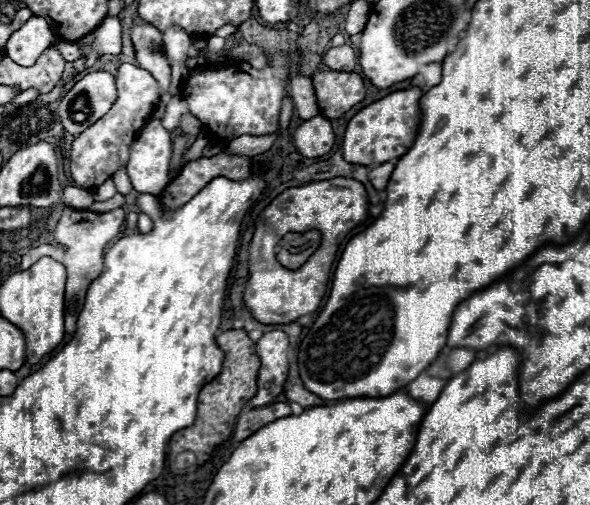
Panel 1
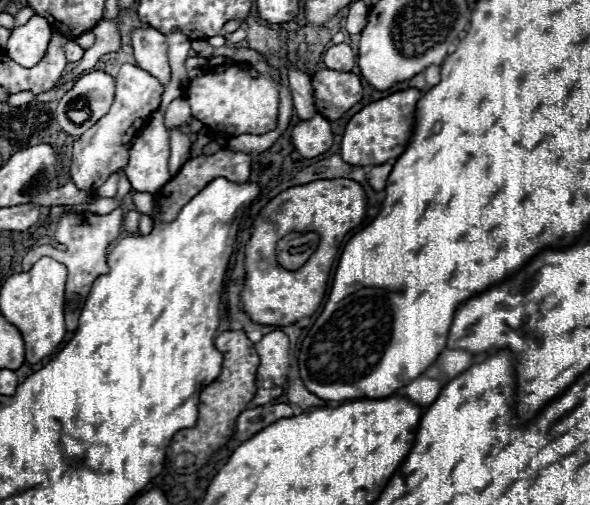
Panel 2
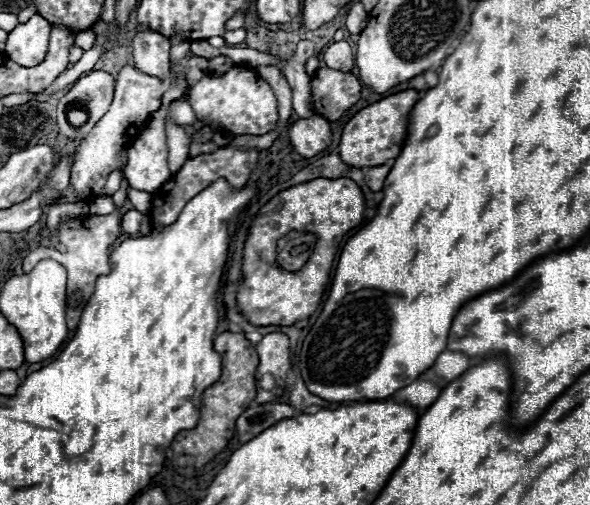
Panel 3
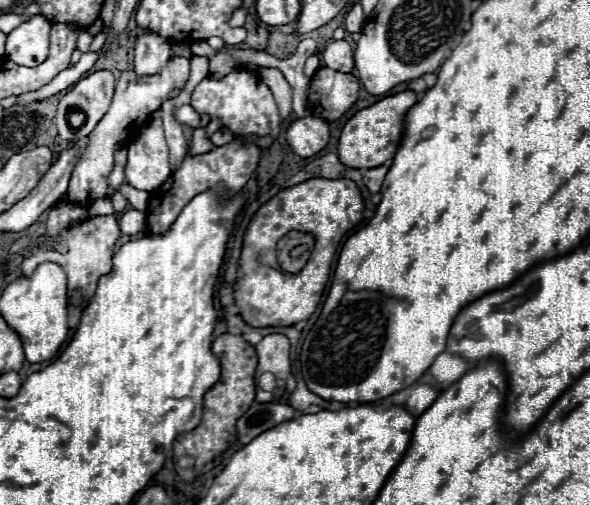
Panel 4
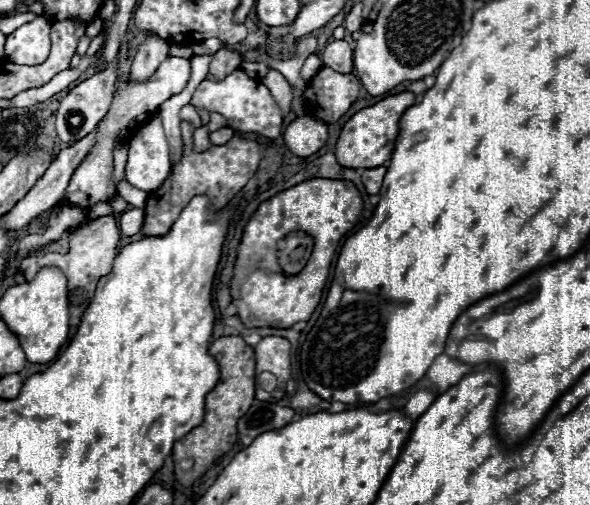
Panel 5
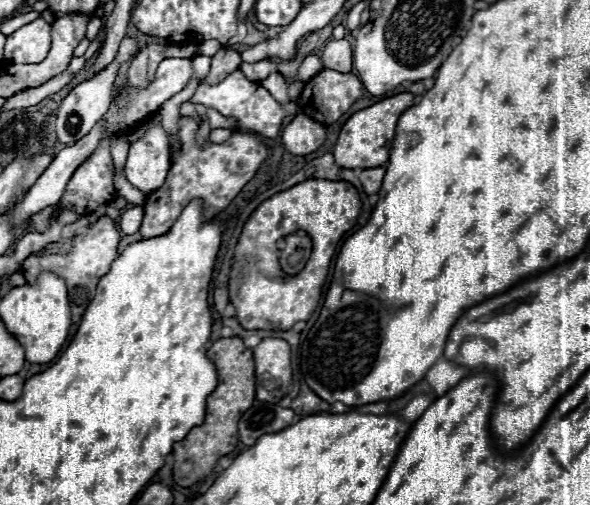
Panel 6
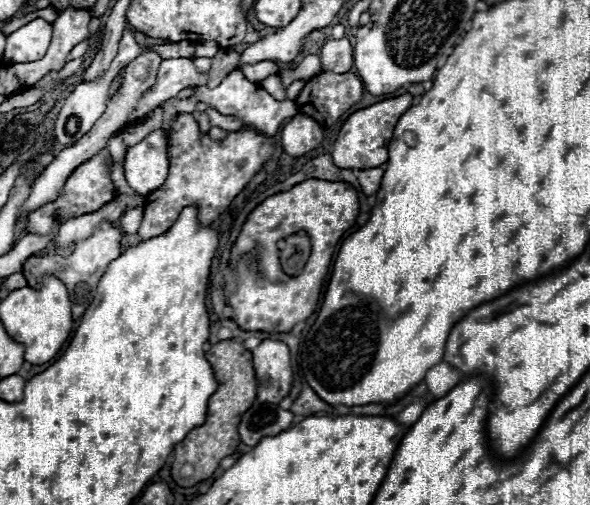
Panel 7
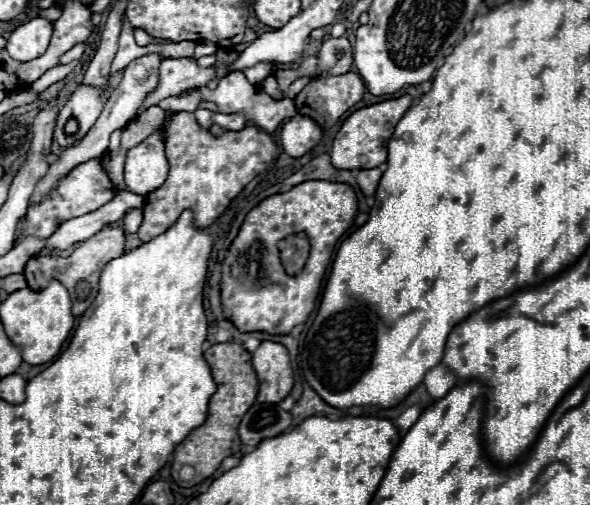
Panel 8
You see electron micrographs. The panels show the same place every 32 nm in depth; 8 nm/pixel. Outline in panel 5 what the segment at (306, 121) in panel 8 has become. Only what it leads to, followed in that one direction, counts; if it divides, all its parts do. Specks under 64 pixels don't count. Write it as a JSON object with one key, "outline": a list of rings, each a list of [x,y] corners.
{"outline":[[[300,116],[286,128],[284,140],[296,156],[312,156],[326,144],[328,126],[318,118]]]}

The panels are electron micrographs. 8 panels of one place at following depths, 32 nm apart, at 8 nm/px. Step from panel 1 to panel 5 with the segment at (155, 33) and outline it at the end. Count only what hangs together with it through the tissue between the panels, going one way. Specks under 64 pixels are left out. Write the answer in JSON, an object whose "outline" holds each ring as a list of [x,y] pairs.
{"outline":[[[154,34],[146,36],[136,46],[136,58],[130,68],[132,80],[142,82],[142,80],[148,80],[150,76],[154,76],[158,66],[168,58],[168,50],[170,50],[170,44],[164,38],[154,36]]]}

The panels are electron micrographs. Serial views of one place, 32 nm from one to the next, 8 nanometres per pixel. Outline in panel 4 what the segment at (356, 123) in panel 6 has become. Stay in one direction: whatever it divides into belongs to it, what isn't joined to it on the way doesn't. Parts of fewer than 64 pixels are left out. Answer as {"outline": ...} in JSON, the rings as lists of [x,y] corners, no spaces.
{"outline":[[[412,90],[388,96],[370,108],[364,108],[356,112],[346,126],[342,128],[340,142],[338,142],[338,158],[342,164],[350,168],[374,168],[384,164],[386,160],[392,160],[398,152],[398,144],[404,134],[404,118],[406,112],[416,104],[418,94]]]}

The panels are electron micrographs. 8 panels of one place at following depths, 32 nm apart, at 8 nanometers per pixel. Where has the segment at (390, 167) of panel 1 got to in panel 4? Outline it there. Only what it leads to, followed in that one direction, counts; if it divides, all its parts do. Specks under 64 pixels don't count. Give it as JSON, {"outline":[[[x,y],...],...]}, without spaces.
{"outline":[[[382,164],[382,166],[370,168],[370,170],[364,172],[364,178],[362,178],[362,180],[364,180],[364,184],[368,186],[368,190],[370,190],[372,194],[380,192],[380,186],[382,186],[384,176],[388,174],[388,170],[390,170],[390,164]]]}

